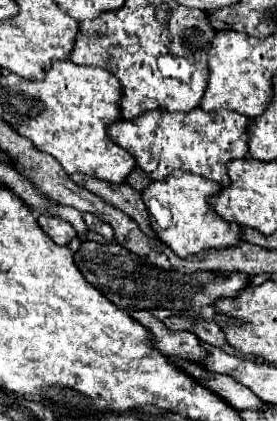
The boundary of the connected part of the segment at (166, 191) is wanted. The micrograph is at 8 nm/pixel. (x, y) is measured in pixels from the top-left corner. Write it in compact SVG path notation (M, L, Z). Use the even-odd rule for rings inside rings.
M173 173L165 181L155 181L153 185L149 183L149 187L143 189L142 199L154 220L151 221L151 227L177 257L189 257L195 253L203 253L205 249L223 249L241 243L241 227L237 223L227 223L225 219L221 219L207 203L209 195L215 195L219 189L221 187L215 181L193 173ZM159 215L171 216L164 225L163 221L158 222Z

